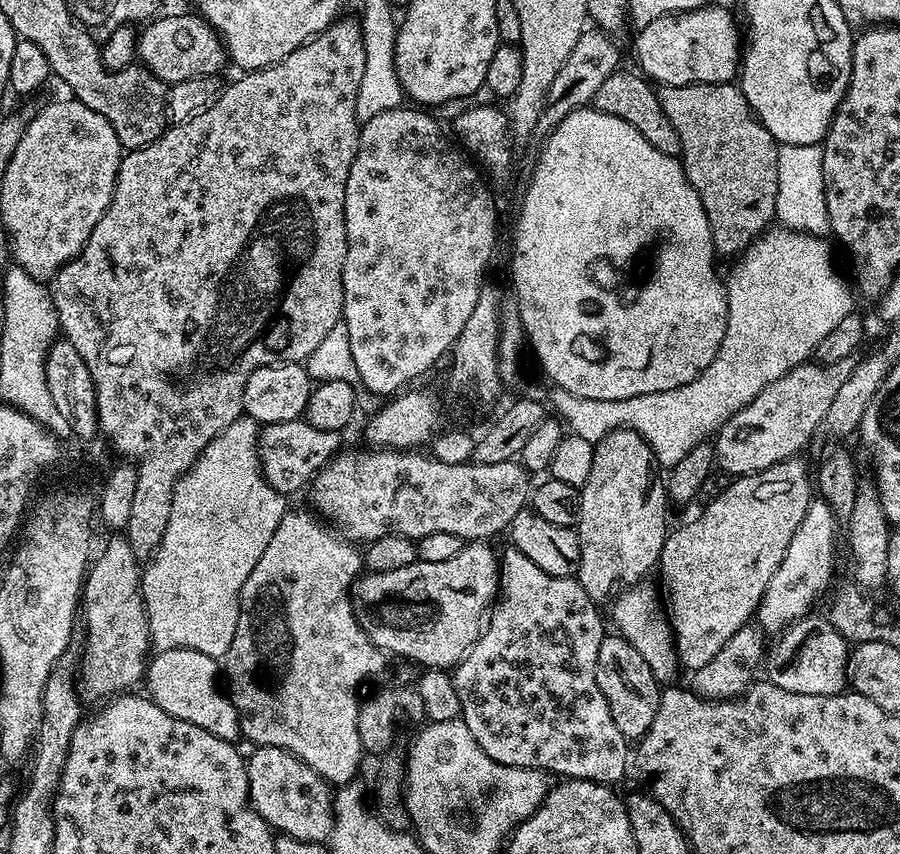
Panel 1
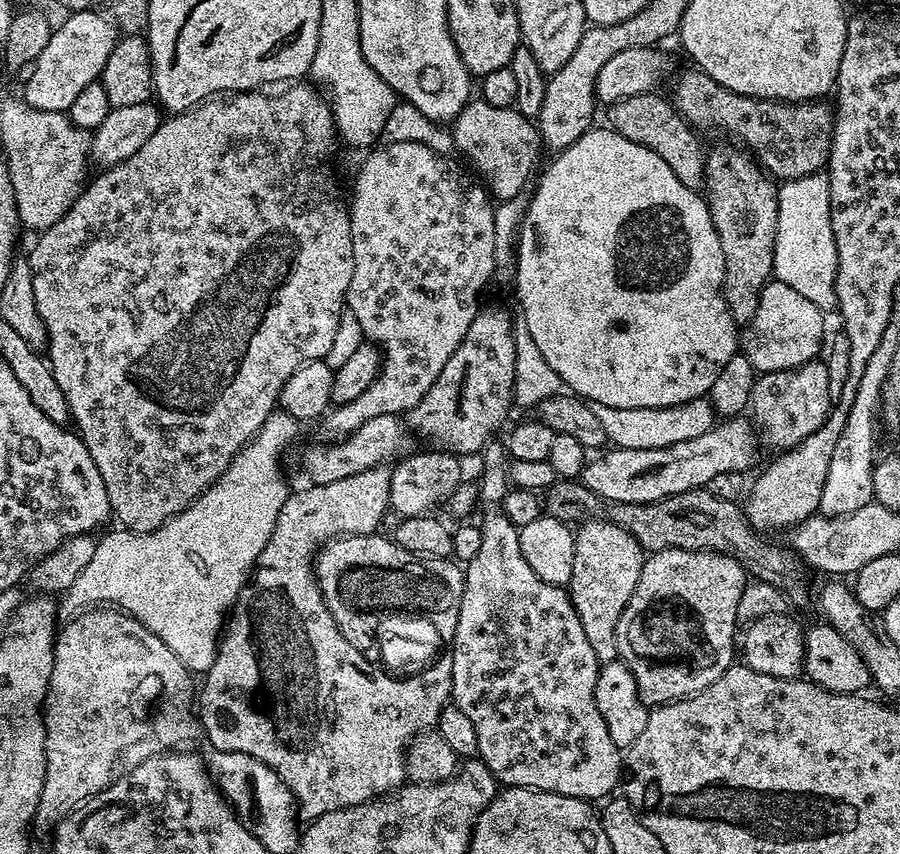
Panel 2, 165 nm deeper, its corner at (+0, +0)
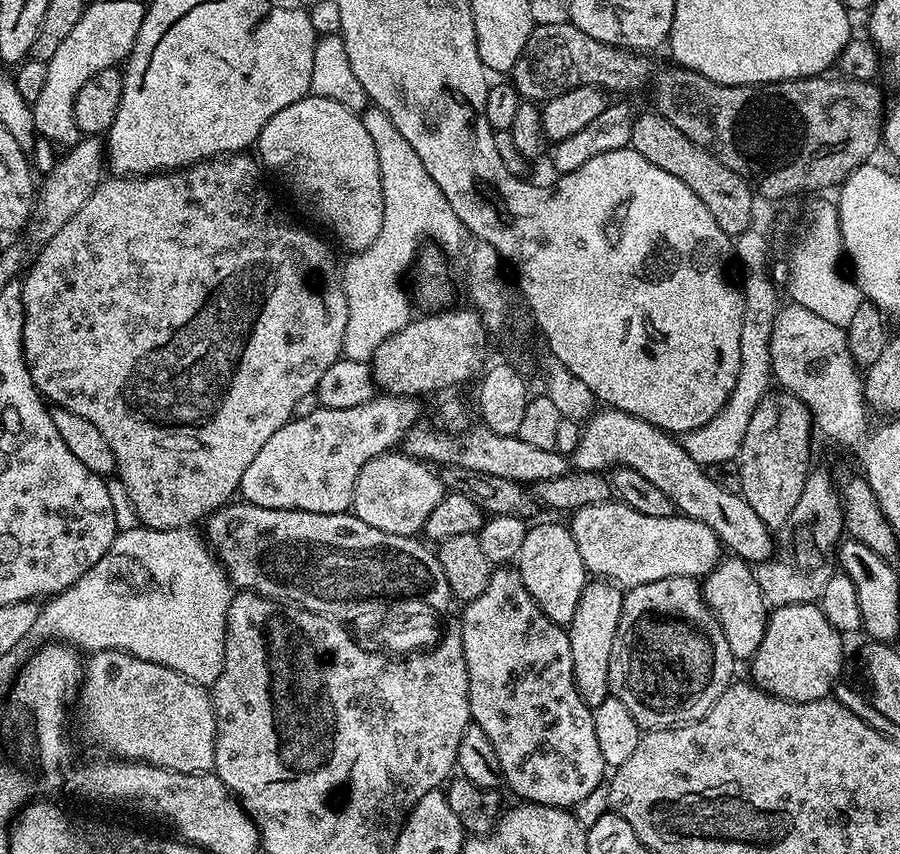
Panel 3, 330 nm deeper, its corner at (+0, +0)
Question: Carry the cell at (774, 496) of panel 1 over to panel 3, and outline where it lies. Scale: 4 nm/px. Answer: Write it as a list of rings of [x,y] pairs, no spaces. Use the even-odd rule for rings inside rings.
[[[671,576],[624,592],[622,618],[618,618],[614,650],[610,650],[608,691],[626,706],[626,710],[630,710],[640,729],[671,728],[705,716],[713,702],[733,683],[732,664],[734,657],[726,642],[726,634],[722,634],[722,626],[704,601],[699,579]]]

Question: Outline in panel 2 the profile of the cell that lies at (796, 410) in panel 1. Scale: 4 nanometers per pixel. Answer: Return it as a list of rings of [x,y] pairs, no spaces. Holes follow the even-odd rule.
[[[728,418],[698,438],[662,446],[661,449],[612,446],[600,454],[605,456],[597,460],[596,457],[589,459],[584,466],[582,482],[592,491],[593,496],[604,502],[649,504],[667,496],[682,494],[686,490],[711,485],[715,476],[746,471],[756,460],[756,436],[758,440],[758,432],[751,419]]]

